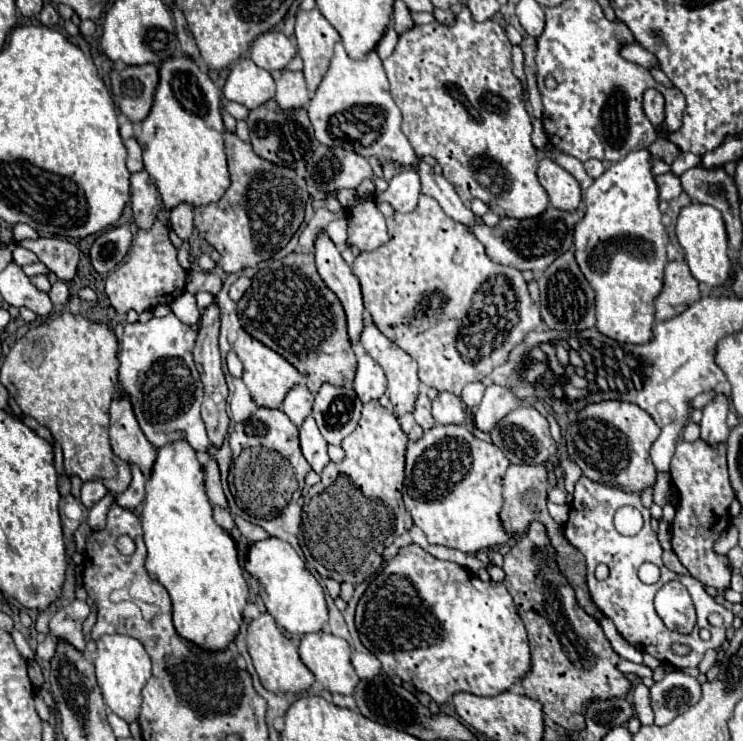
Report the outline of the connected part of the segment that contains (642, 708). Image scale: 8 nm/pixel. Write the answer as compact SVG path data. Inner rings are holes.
M636 685L634 689L634 709L642 725L652 725L654 723L654 713L650 707L650 689L646 685Z

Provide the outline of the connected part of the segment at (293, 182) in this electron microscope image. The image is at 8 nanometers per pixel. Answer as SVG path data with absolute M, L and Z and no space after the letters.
M224 131L224 143L230 187L220 201L194 207L194 225L200 237L222 255L218 265L226 273L238 273L270 259L292 239L304 221L304 199L308 199L308 193L306 181L294 169L262 159L250 143L240 141L234 133Z

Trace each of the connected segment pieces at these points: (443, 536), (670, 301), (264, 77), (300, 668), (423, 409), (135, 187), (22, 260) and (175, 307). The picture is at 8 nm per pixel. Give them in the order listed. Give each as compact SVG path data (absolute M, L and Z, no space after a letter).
M434 425L424 431L418 441L412 441L406 449L406 479L402 487L404 505L414 523L424 531L428 543L460 549L466 553L478 553L480 549L492 549L508 543L514 535L506 533L500 521L502 509L502 479L510 461L492 443L472 435L464 425Z
M670 261L664 269L664 289L656 297L656 319L658 321L672 319L672 317L680 315L682 311L686 311L698 299L700 299L700 287L698 287L698 281L692 277L686 261Z
M240 59L226 79L224 97L248 109L256 109L274 97L274 77L270 71L256 67L252 59Z
M262 613L258 619L250 621L248 633L246 633L246 645L248 645L248 653L254 661L254 667L260 675L260 681L268 691L272 691L272 693L276 693L276 691L300 693L300 691L306 691L314 683L314 675L300 661L298 647L286 635L282 635L278 631L276 621L270 613Z
M420 393L416 399L416 409L414 409L414 419L422 429L428 429L434 425L434 419L430 415L430 399L426 393Z
M138 171L130 175L130 193L132 193L132 211L138 227L142 229L152 227L160 211L160 197L156 185L152 183L146 171Z
M16 245L16 247L14 247L14 261L16 261L18 265L26 265L26 263L36 263L38 257L36 257L32 251Z
M184 291L184 293L170 305L170 309L172 309L172 313L174 313L180 321L184 321L184 323L188 323L188 325L194 325L194 323L200 321L200 311L198 311L198 307L196 307L196 297L194 297L192 293L188 293L188 291Z

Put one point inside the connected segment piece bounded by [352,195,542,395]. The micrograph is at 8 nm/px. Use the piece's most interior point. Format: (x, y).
(431, 286)

